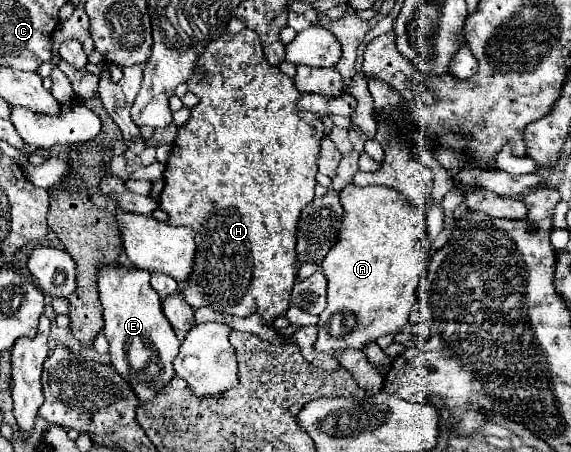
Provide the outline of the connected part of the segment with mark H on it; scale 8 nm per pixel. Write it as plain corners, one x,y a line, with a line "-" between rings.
243,28
239,34
229,34
223,32
217,40
209,42
203,54
199,56
193,74
187,80
187,90
191,90
197,98
199,104
191,110
189,122
177,128
177,138
173,142
173,150
165,168
165,188
159,198
159,208
169,214
169,224
179,224
179,226
191,226
195,230
195,240
197,240
197,260
195,260
195,270
191,278
187,280
185,286
185,300
193,308
201,306
211,306
217,312
227,312
231,316
249,316
253,312
261,314
263,320
271,326
275,316
283,316
289,308
289,298
291,298
291,288
297,276
297,254
295,254
295,232
297,232
297,220
301,214
301,208
313,200
313,188
315,188
315,174
317,174
317,152
319,152
319,142
325,136
325,126
319,120
315,112
305,112
297,106
299,102
299,92
293,84
293,78
283,74
279,66
271,66
265,56
263,48
259,42
259,36

